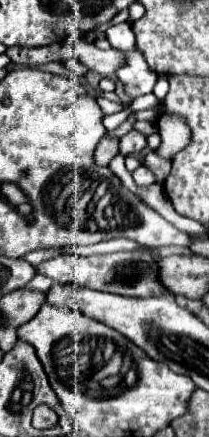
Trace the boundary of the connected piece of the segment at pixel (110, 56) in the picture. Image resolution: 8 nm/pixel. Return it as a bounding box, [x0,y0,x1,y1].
[76,39,126,77]

